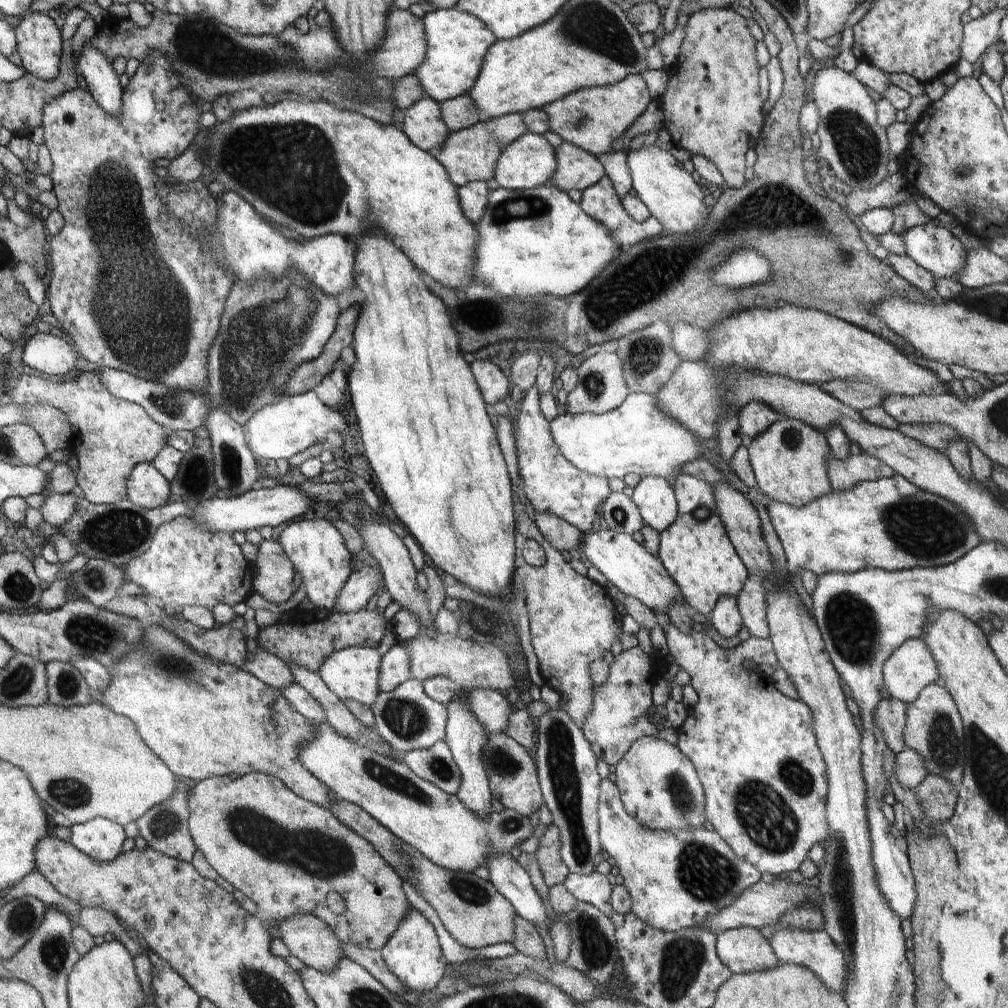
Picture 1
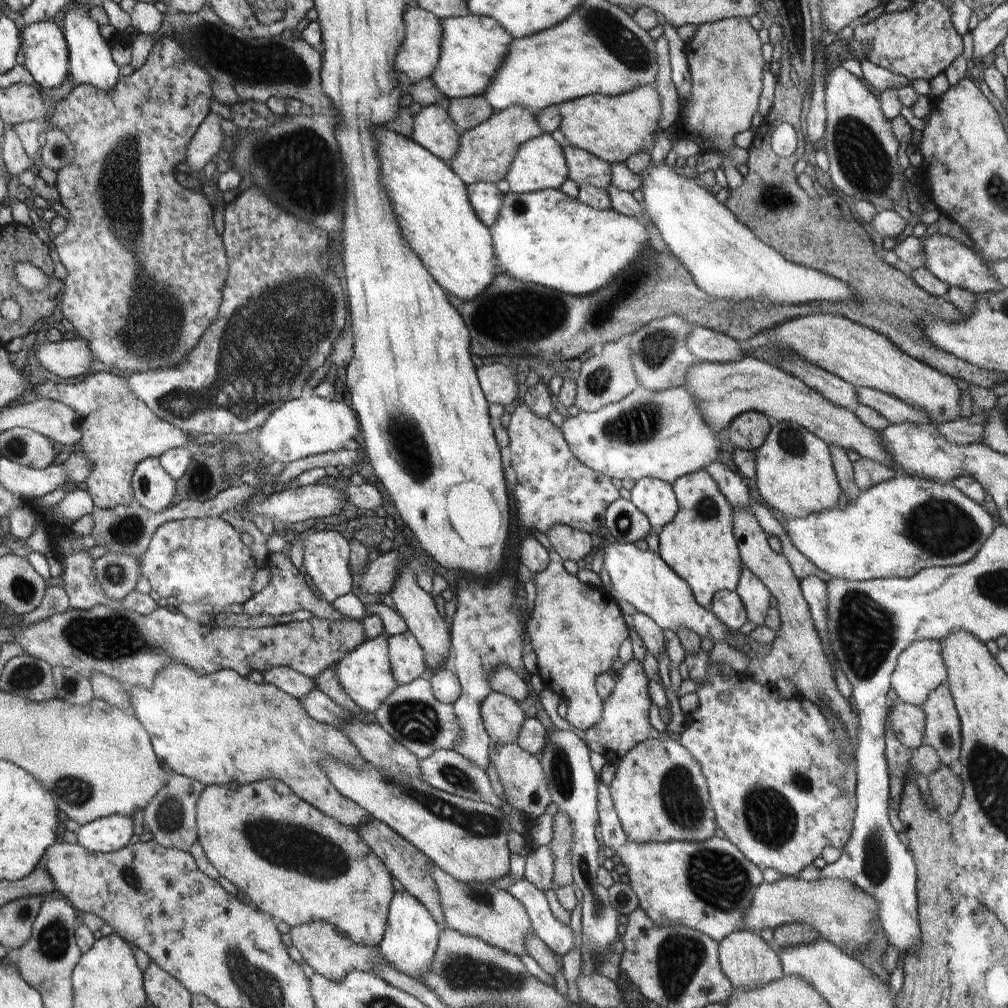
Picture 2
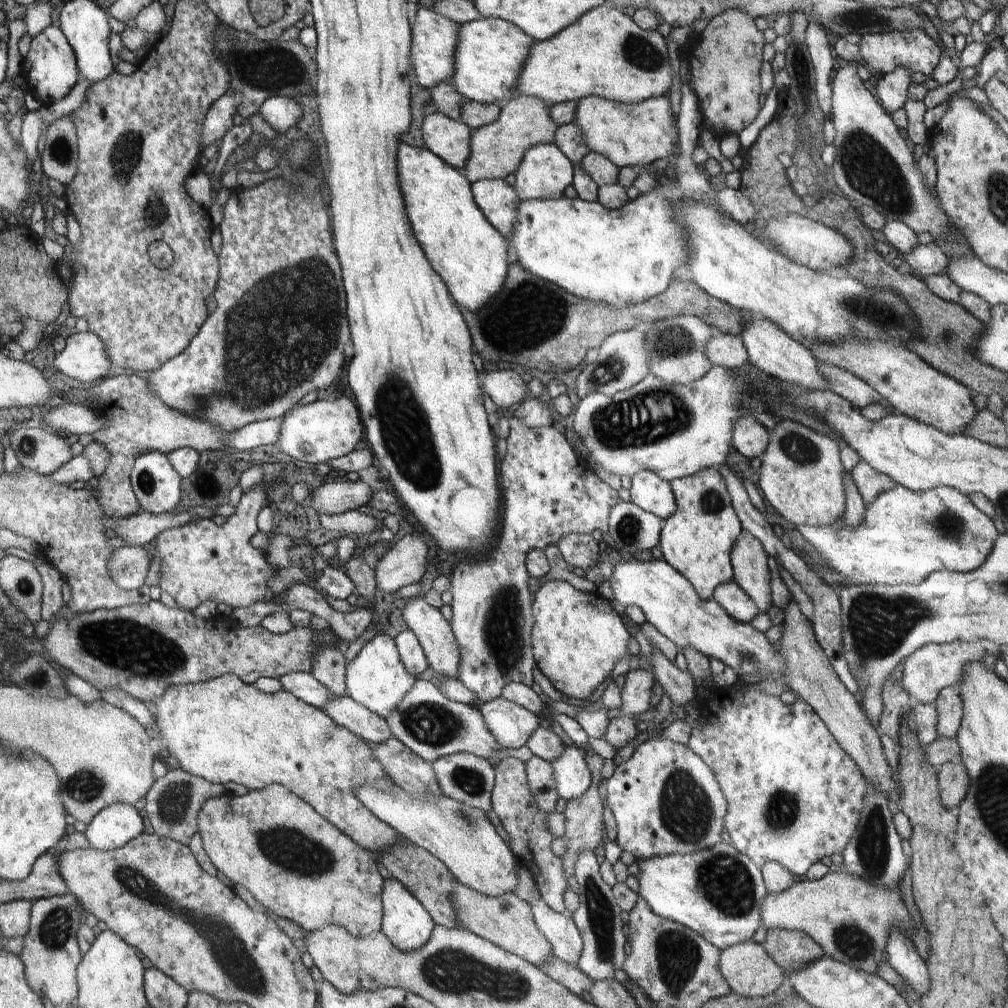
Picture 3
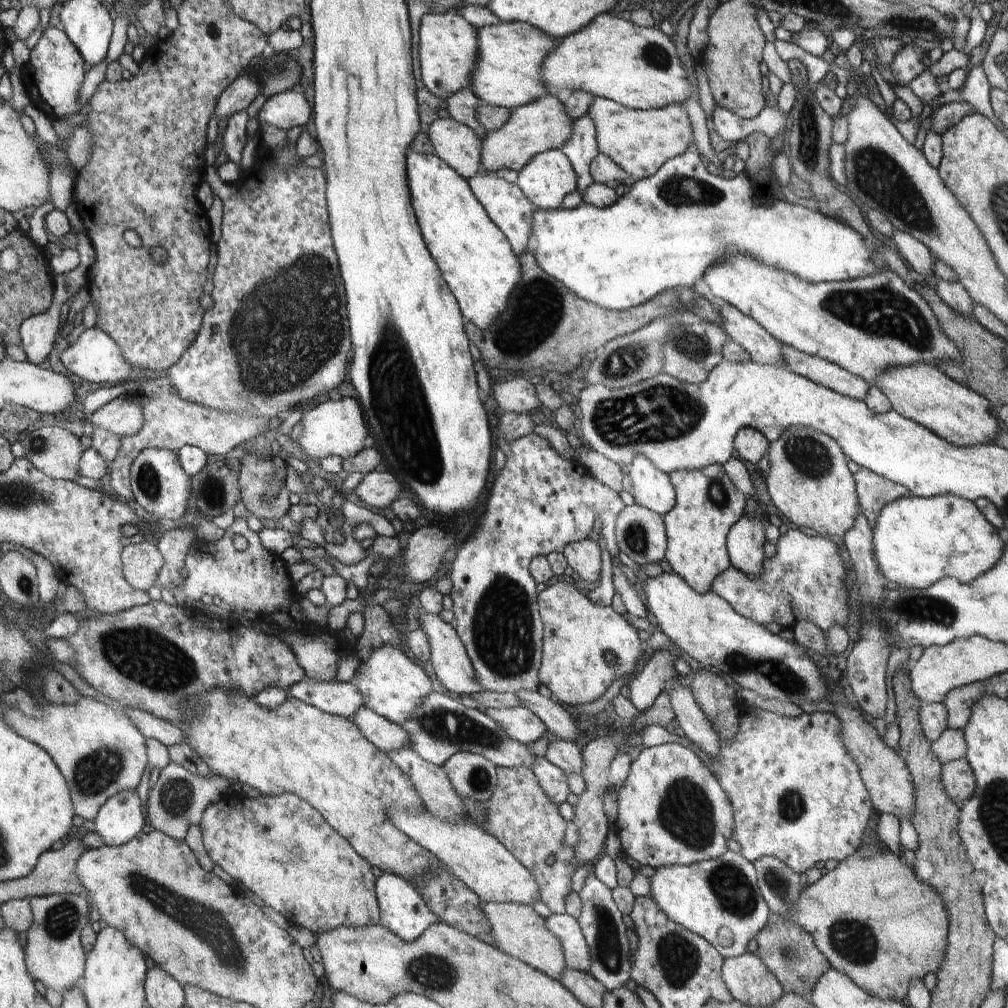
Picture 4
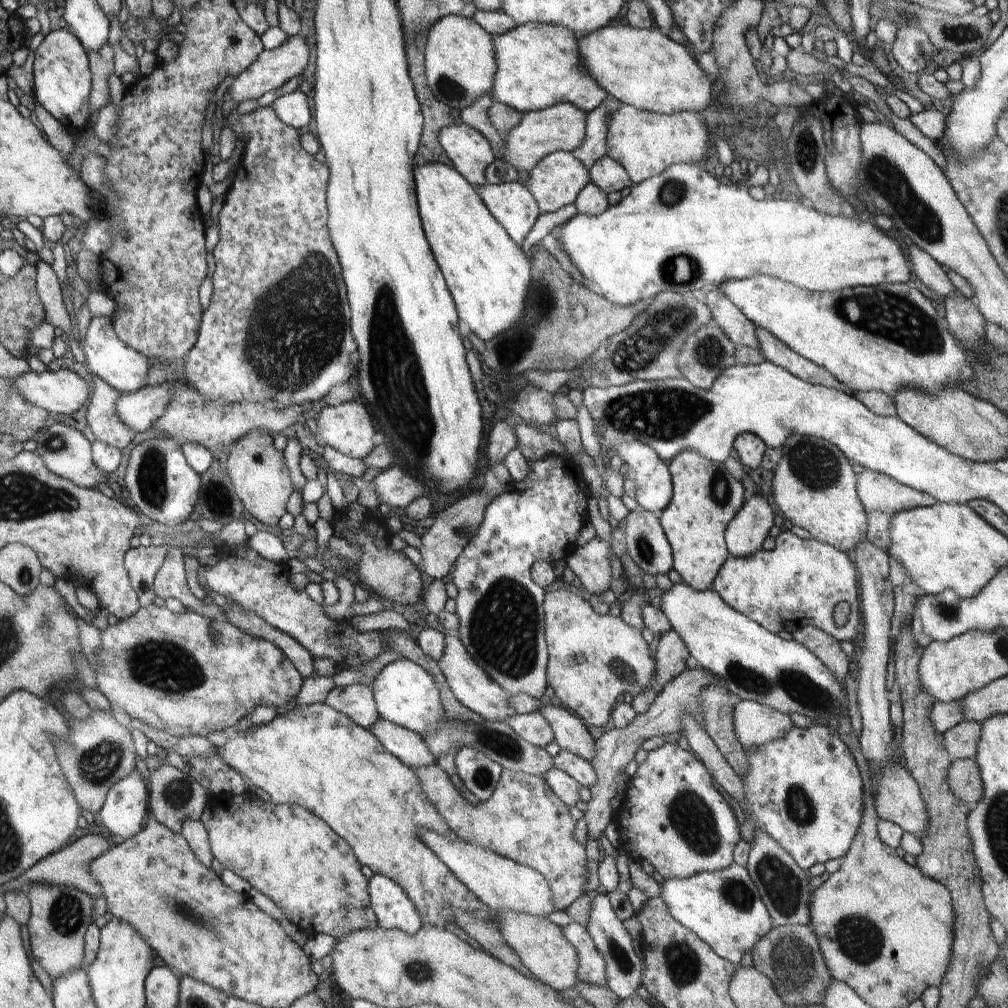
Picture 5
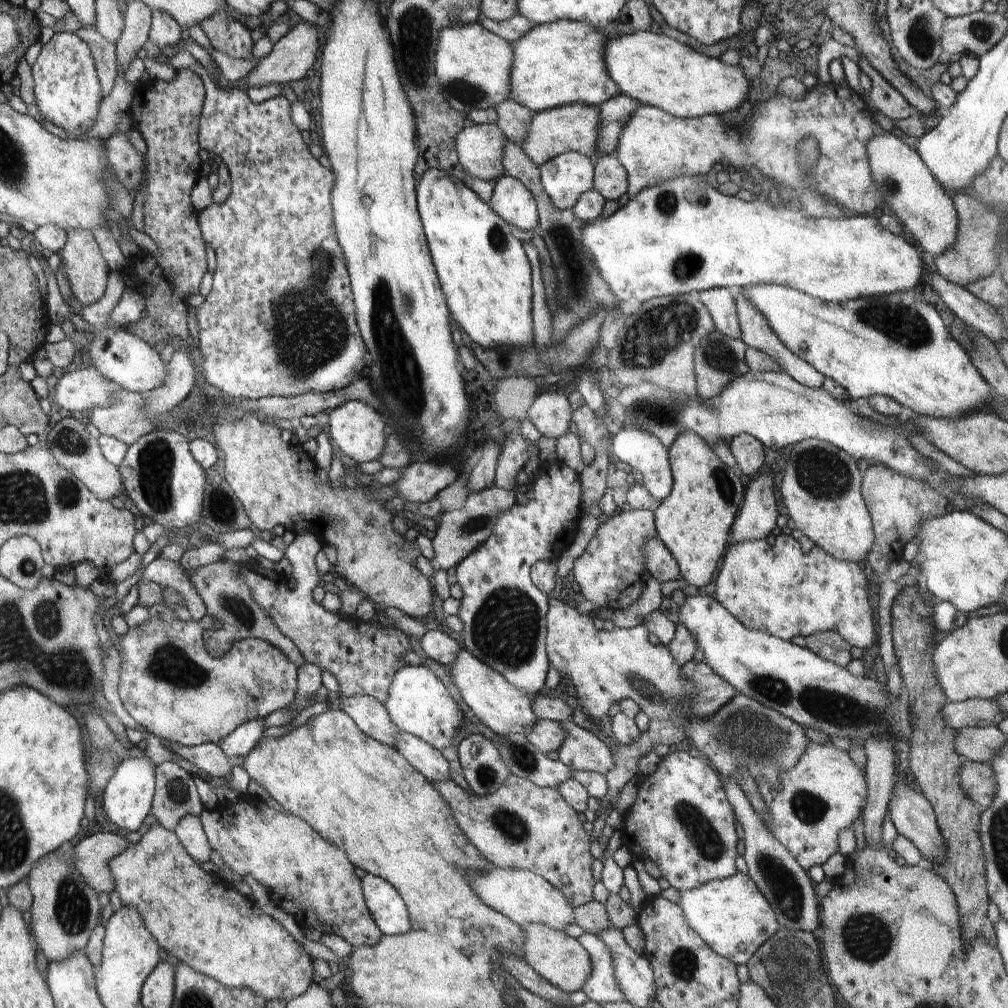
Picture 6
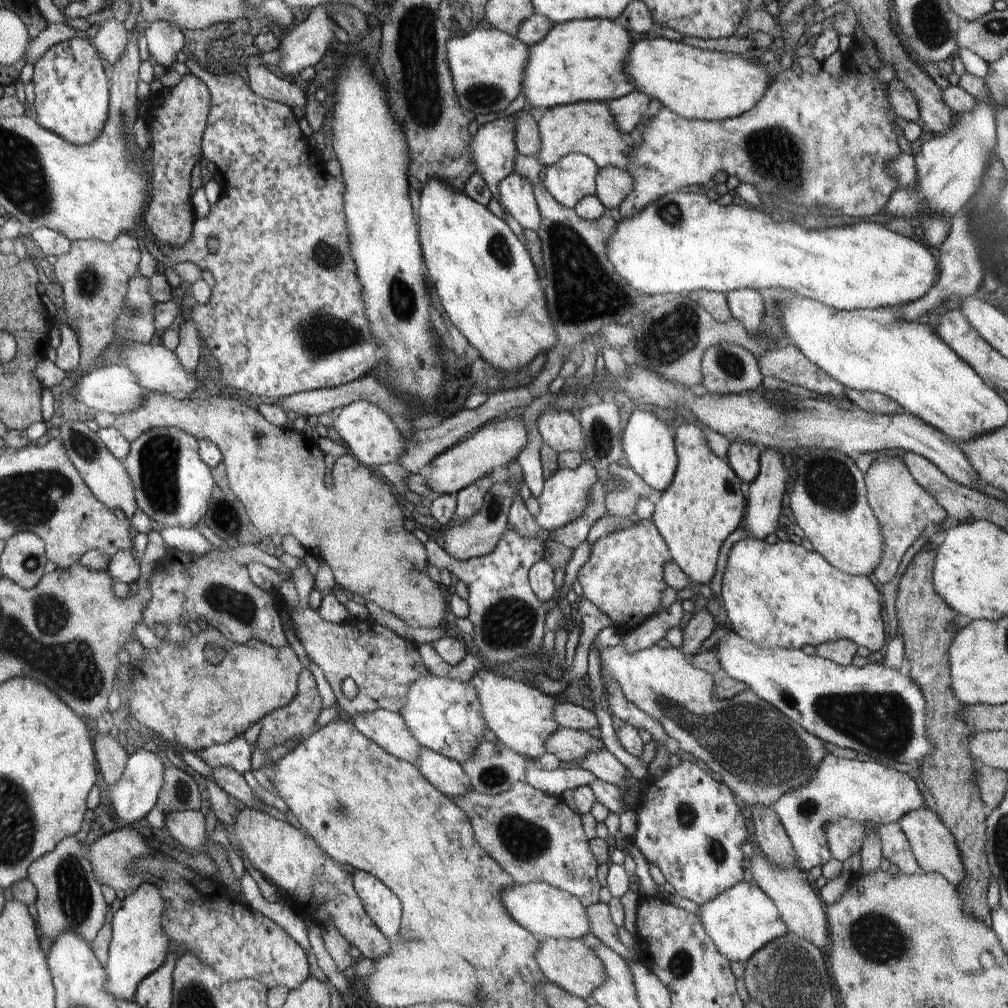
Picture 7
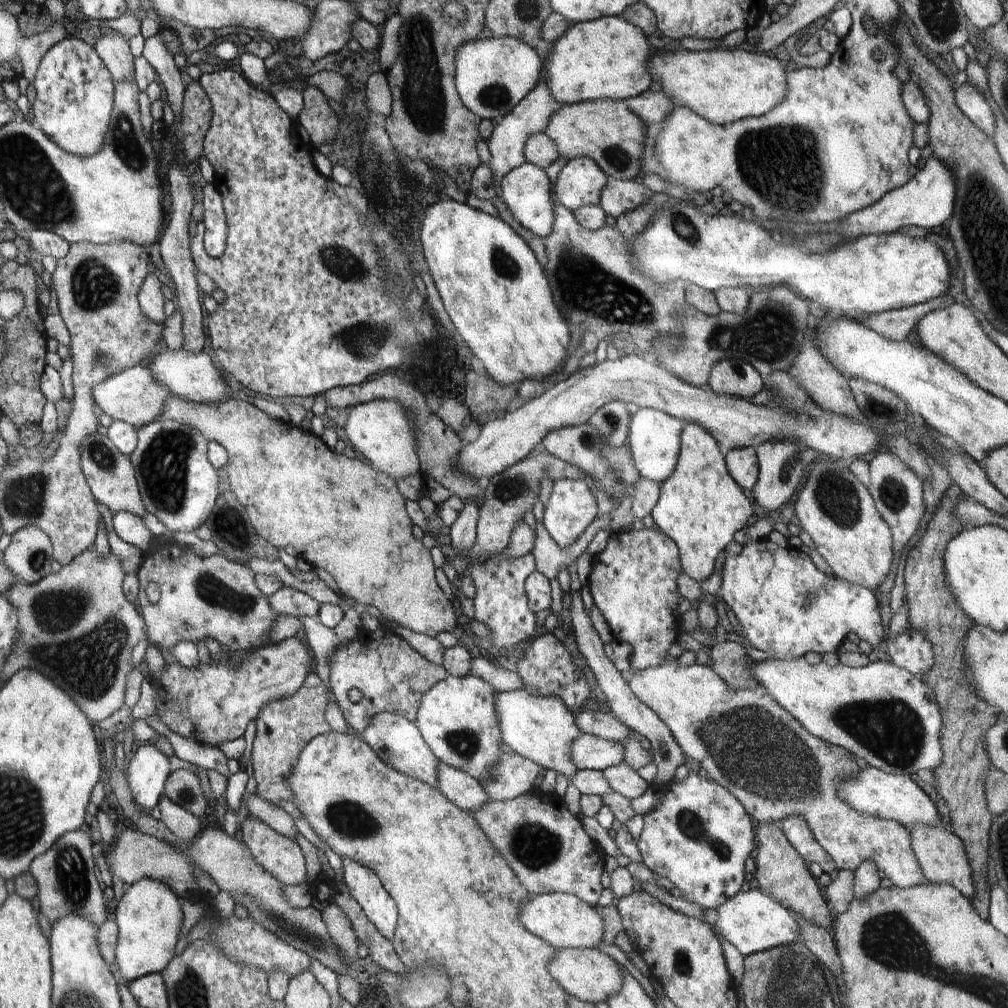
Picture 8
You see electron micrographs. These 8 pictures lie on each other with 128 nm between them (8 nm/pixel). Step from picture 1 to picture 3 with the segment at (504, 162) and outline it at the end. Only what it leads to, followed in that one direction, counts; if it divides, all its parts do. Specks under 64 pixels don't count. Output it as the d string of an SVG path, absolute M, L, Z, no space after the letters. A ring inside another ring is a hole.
M539 144L526 150L518 170L513 175L515 181L512 186L520 201L558 200L562 198L564 190L573 183L573 166L555 144Z

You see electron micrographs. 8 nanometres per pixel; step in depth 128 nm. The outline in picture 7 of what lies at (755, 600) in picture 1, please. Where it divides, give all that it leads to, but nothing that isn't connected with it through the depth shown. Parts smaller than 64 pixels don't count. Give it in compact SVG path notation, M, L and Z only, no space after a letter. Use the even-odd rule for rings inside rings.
M761 448L760 468L756 480L751 482L746 498L746 514L742 526L750 538L765 539L769 534L780 534L780 508L782 498L786 492L789 475L788 469L782 464L783 455L772 448Z

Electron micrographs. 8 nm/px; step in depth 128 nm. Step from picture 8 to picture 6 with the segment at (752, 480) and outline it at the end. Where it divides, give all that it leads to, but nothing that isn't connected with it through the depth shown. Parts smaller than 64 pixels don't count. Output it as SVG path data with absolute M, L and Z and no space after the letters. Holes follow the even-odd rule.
M740 433L728 442L730 452L743 474L754 479L765 464L765 446L751 434Z

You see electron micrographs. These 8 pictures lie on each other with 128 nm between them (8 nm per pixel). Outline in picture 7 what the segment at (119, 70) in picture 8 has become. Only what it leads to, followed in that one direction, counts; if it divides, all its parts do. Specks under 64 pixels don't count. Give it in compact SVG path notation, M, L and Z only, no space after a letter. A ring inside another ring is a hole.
M108 20L99 25L94 36L94 48L111 65L116 64L128 46L130 35L126 32L124 23L118 20Z

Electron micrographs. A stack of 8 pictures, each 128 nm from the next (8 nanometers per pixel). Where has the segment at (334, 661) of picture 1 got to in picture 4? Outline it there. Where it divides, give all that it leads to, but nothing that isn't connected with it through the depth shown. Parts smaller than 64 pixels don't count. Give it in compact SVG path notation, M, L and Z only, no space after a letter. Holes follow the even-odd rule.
M380 646L372 650L370 658L361 661L357 668L354 683L362 694L366 707L402 726L408 722L410 714L424 702L424 698L436 690L423 667L417 665L407 652L392 646Z

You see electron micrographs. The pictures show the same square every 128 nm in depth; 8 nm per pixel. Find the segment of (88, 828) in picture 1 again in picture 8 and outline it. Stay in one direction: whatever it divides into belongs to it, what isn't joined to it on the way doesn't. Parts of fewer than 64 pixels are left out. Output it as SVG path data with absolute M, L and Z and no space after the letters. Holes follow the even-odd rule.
M156 746L137 747L126 771L134 804L142 811L152 810L160 800L170 773L168 756Z

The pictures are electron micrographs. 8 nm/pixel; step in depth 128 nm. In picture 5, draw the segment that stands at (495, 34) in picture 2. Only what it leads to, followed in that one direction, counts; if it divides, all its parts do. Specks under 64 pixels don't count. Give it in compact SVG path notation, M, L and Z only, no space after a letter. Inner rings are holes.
M540 23L519 24L502 36L492 35L496 72L491 96L522 113L554 104L568 103L582 112L592 112L609 97L583 70L578 56L579 35L566 26Z

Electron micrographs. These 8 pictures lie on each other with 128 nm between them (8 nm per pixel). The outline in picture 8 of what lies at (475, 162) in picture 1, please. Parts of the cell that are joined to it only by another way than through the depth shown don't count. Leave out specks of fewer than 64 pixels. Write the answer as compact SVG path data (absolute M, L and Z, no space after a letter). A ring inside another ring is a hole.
M598 99L578 104L563 104L560 110L550 118L548 128L545 133L552 142L560 158L568 160L578 157L590 157L605 172L607 176L616 178L616 180L637 180L642 173L642 158L645 150L646 122L628 108L626 100Z

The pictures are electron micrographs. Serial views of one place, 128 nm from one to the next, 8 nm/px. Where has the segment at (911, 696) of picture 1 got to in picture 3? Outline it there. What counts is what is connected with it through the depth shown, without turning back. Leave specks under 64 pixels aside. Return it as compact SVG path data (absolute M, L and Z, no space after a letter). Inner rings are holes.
M956 640L944 644L926 644L902 662L900 682L906 694L910 694L916 702L931 705L943 688L954 687L962 682L962 670L968 662L982 662L986 668L994 669L997 660L1002 659L1002 656L1001 645L988 640L978 640L978 642Z

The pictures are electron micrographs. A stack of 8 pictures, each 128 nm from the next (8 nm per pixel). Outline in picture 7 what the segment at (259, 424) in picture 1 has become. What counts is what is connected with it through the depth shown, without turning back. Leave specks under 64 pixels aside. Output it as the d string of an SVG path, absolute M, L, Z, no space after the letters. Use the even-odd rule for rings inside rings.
M359 400L343 406L336 411L334 430L342 438L343 445L349 454L354 456L360 464L371 469L385 464L400 464L398 458L404 452L404 438L394 425L391 418L384 414L376 404Z

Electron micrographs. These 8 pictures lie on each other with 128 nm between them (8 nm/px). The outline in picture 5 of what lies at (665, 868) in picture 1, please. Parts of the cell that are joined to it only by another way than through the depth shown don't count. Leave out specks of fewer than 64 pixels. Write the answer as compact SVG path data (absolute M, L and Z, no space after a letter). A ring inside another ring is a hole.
M735 861L732 866L718 870L718 872L700 872L700 874L694 874L690 878L664 880L661 888L661 897L666 902L670 914L682 926L697 934L700 940L704 940L718 956L732 962L732 964L740 965L742 958L744 958L743 954L751 951L756 942L766 936L766 933L770 932L774 926L768 909L762 902L758 887L752 882L748 870L746 867L736 864Z

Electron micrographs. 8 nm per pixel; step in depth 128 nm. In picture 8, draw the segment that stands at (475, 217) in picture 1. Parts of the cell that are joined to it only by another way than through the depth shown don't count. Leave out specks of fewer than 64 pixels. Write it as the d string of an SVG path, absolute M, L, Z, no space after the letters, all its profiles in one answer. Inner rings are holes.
M528 161L519 167L513 168L504 175L500 182L500 196L504 204L510 209L512 216L524 226L539 236L546 238L552 232L554 224L554 195L552 184L546 175L546 171Z

